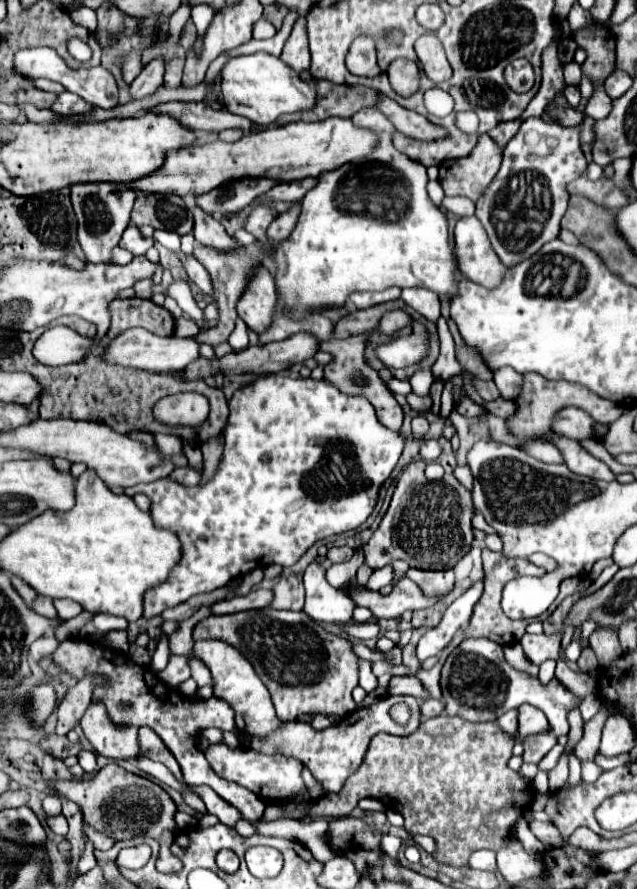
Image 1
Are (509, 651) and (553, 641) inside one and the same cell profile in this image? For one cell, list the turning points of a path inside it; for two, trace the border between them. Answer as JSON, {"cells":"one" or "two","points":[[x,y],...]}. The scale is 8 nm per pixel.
{"cells":"two","points":[[519,642],[524,649],[526,658],[534,666],[540,667]]}

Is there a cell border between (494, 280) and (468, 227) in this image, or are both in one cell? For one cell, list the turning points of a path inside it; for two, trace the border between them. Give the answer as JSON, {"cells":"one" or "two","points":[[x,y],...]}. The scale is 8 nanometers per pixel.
{"cells":"one","points":[[480,246]]}

